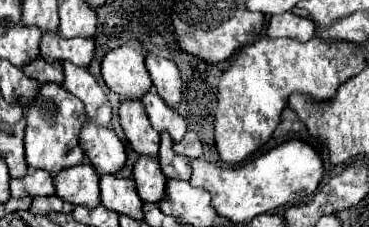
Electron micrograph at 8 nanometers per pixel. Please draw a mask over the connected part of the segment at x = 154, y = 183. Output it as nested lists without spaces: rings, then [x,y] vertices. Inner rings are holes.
[[[139,155],[135,165],[133,165],[133,179],[137,185],[137,193],[143,201],[147,203],[159,203],[165,197],[165,181],[167,177],[163,175],[159,167],[157,157],[149,155]]]

